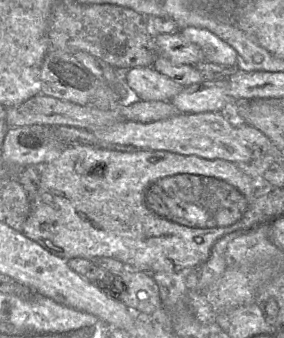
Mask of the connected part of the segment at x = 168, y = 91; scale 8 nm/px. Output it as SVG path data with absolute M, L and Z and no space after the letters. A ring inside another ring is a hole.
M153 67L129 69L126 76L128 86L143 101L170 102L184 87Z

